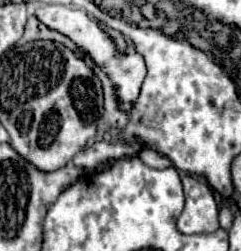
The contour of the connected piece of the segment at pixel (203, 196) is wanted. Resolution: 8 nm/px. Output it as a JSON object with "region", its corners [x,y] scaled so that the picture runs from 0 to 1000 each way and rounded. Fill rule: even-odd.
{"region":[[[763,697],[763,785],[772,817],[739,865],[739,912],[772,936],[797,928],[888,928],[905,912],[905,825],[863,737],[822,713]]]}

